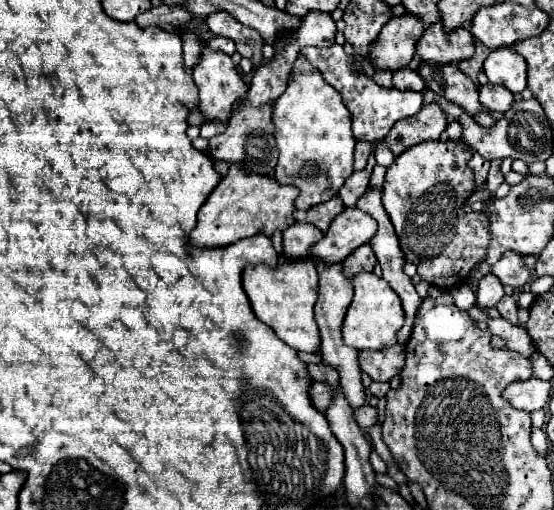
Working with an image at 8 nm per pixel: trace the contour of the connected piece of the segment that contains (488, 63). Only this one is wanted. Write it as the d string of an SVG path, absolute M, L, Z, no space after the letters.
M502 47L500 51L490 51L484 61L484 73L490 83L504 85L514 95L526 89L526 59L520 57L512 47Z

